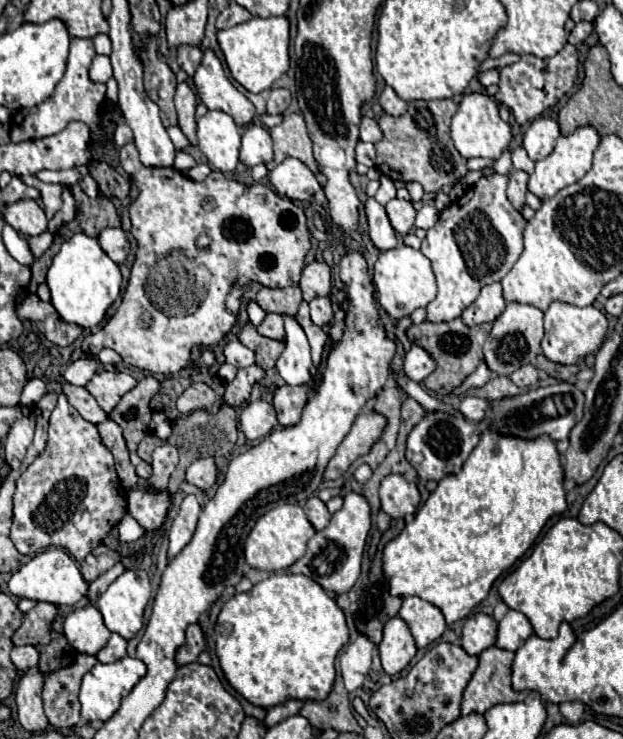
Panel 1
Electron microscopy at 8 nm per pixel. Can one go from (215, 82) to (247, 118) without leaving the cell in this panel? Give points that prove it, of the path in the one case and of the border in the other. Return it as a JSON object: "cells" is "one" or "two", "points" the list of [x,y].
{"cells":"one","points":[[234,97]]}

